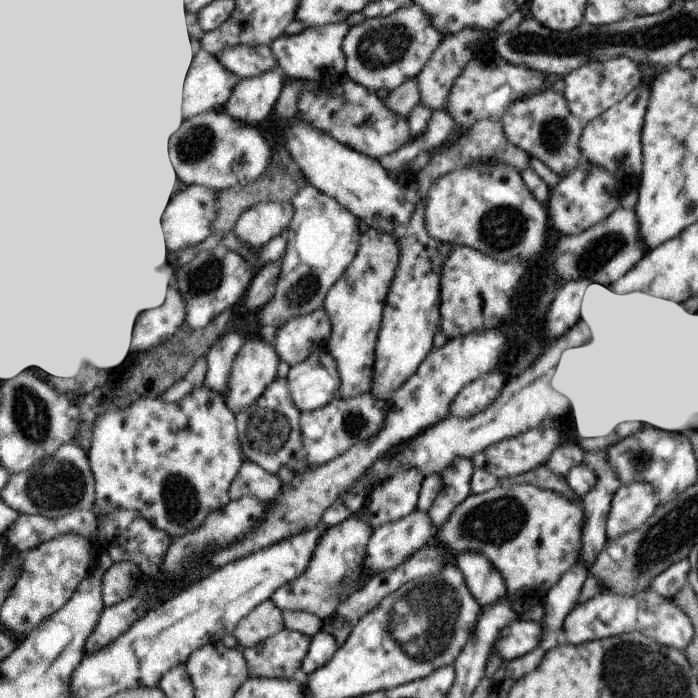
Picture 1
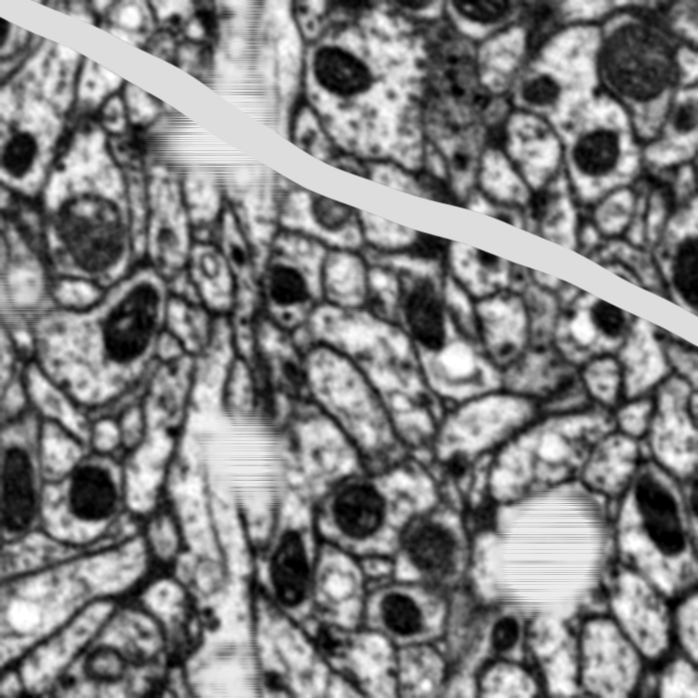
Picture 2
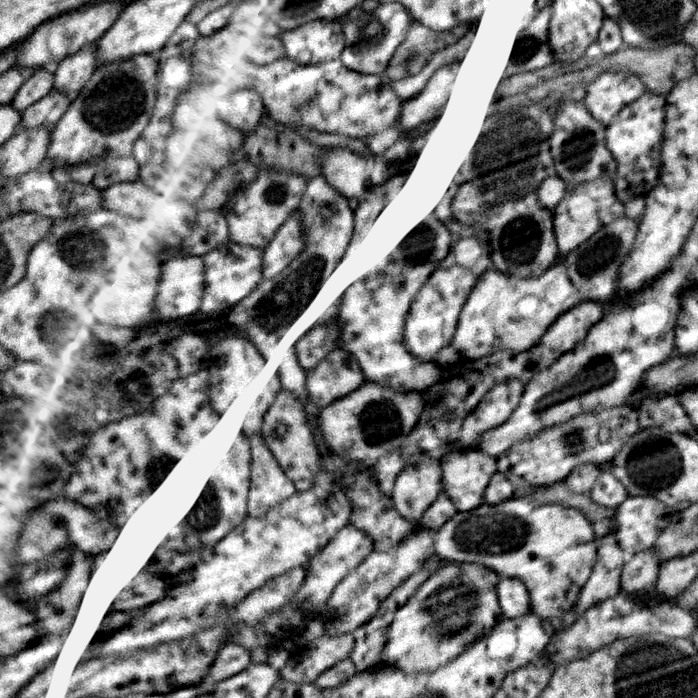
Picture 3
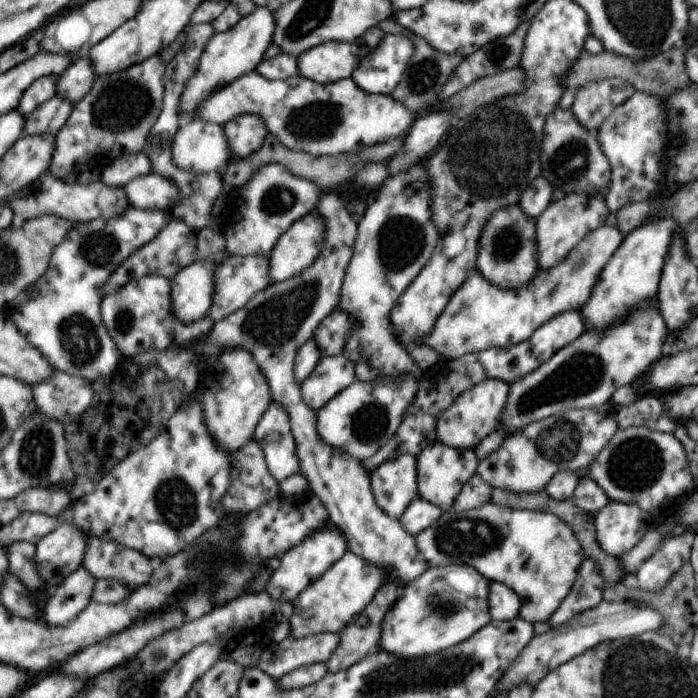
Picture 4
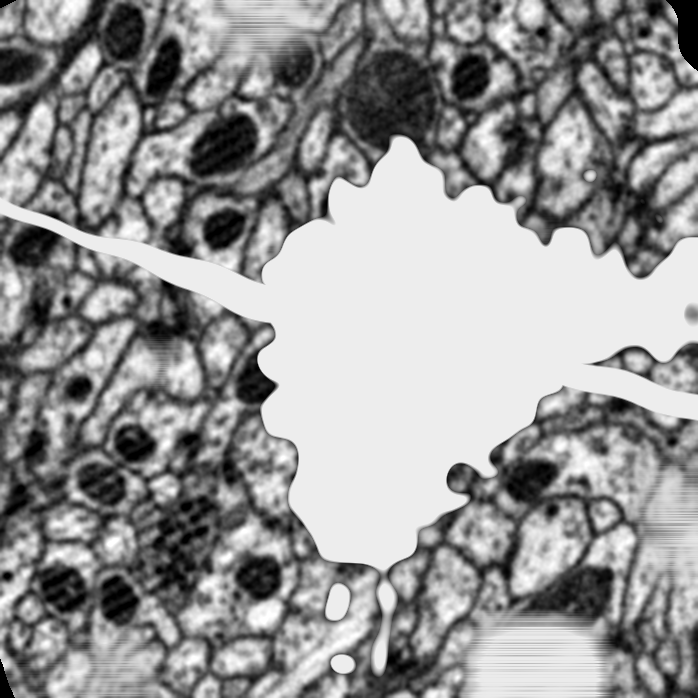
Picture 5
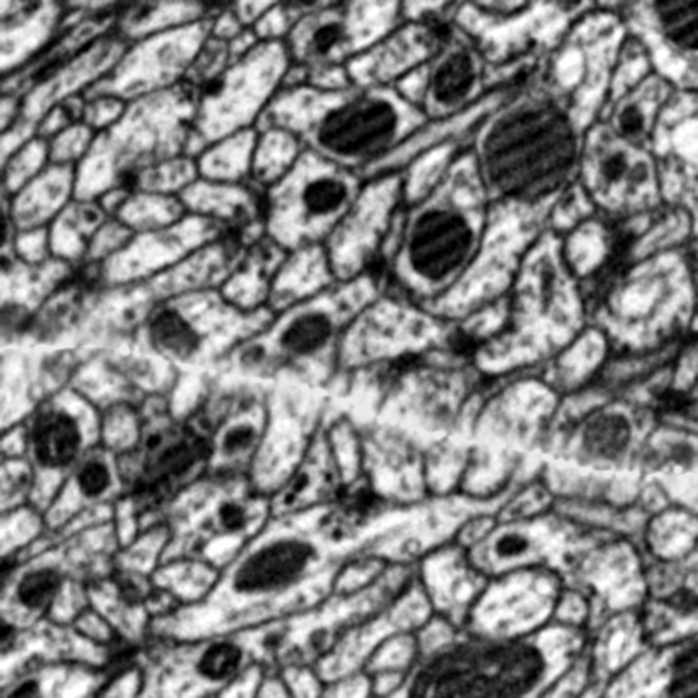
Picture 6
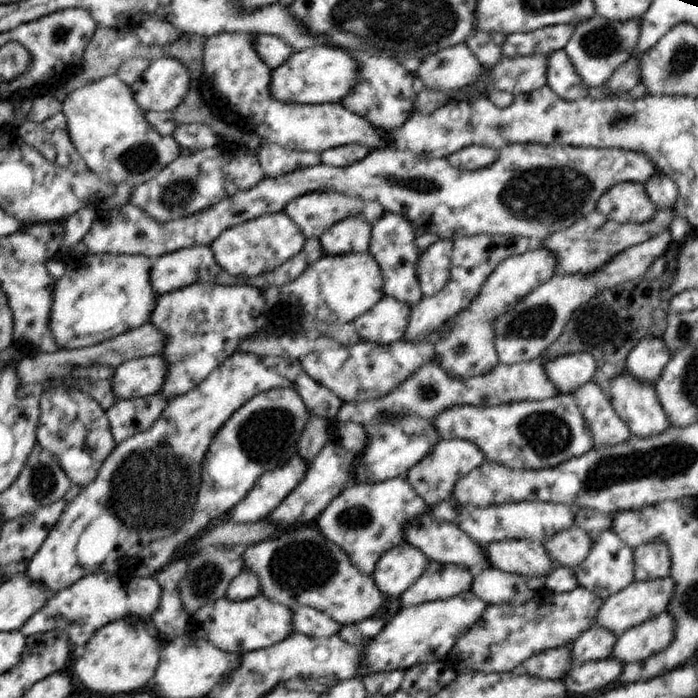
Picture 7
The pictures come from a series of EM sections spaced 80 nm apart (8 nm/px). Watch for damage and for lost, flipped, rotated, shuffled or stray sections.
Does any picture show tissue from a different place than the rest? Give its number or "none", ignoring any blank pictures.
none

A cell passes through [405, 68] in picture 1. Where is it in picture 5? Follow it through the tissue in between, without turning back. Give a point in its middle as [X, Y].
[259, 83]

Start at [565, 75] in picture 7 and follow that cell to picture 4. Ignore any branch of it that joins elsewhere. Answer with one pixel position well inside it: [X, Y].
[445, 689]

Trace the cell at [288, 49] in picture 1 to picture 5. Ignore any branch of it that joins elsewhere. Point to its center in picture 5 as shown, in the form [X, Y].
[218, 83]

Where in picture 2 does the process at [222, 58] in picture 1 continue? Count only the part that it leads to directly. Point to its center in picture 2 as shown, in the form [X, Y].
[632, 417]

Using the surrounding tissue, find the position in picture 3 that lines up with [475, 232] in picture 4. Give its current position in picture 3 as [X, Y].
[493, 233]

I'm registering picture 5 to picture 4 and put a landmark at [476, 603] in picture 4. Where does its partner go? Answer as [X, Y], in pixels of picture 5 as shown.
[574, 526]

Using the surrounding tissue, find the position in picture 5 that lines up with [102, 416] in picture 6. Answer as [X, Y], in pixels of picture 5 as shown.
[100, 550]

